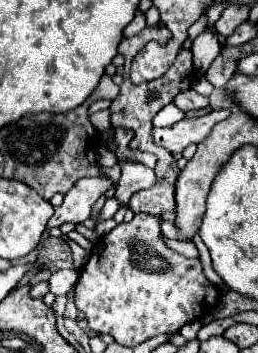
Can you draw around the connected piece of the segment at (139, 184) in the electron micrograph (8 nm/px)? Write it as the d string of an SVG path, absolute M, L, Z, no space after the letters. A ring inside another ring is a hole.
M118 161L118 165L122 169L122 177L118 181L116 197L120 205L128 205L128 199L136 191L148 189L154 185L154 171L138 161Z

